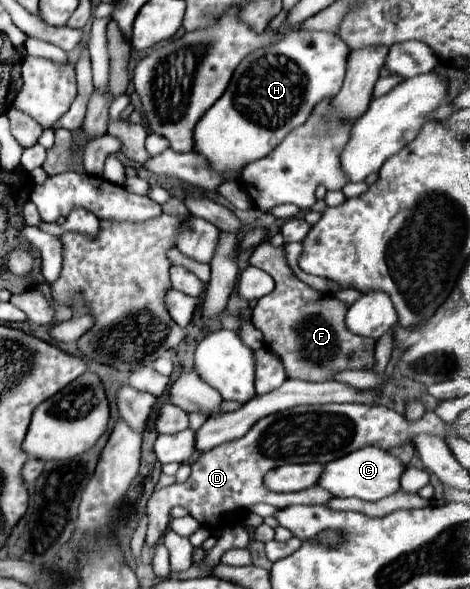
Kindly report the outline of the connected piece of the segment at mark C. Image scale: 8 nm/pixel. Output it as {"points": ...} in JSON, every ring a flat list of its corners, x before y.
{"points":[[366,446,356,452,350,452,338,460,332,460,330,464,324,464,324,472,318,480,318,486,328,490,336,498,360,498,360,500,380,500,400,488,400,476,404,472,404,466,394,458,390,452]]}

